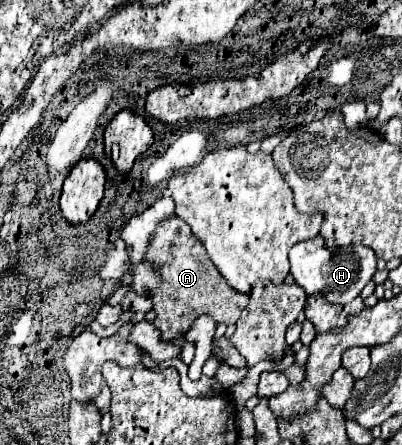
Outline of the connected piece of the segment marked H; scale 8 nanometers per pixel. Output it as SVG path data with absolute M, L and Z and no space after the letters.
M319 236L295 244L295 248L291 248L289 252L289 262L291 262L291 276L307 294L321 292L333 306L349 304L351 300L355 300L377 270L377 256L371 248L349 246L329 252L327 248L323 248L323 240Z

